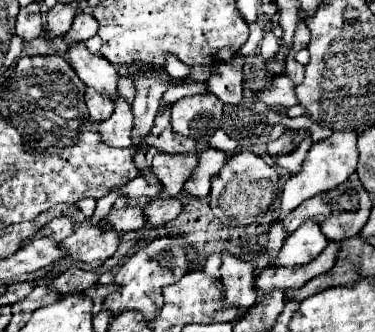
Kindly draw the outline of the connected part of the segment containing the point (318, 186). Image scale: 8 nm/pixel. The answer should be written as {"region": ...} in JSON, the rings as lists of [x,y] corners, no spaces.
{"region":[[[338,131],[330,139],[314,143],[302,163],[302,171],[286,181],[284,191],[282,191],[282,205],[280,205],[276,219],[280,221],[282,217],[286,217],[302,201],[306,201],[318,193],[326,193],[330,189],[334,189],[338,183],[344,183],[356,171],[356,165],[358,165],[358,149],[356,149],[354,131]]]}

